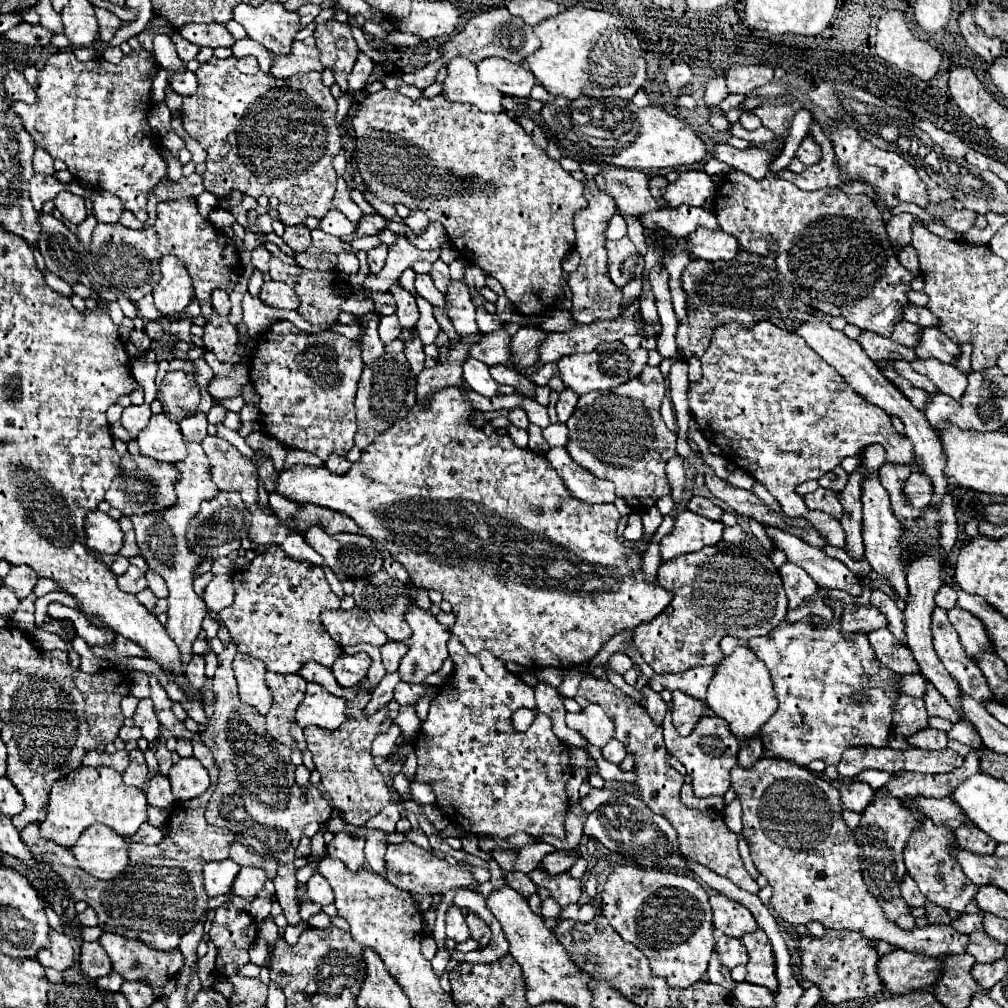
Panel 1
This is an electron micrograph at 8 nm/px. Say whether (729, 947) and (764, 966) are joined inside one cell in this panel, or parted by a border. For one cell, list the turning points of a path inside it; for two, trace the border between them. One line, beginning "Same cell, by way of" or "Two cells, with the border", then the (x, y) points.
Two cells, with the border (740, 939), (742, 941), (742, 944), (744, 944), (749, 956), (747, 965)

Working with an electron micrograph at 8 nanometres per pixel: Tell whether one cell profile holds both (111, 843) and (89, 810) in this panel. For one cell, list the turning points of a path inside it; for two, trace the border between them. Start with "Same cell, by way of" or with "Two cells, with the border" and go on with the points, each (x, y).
Two cells, with the border (71, 849), (78, 841), (78, 838), (80, 838), (80, 834), (83, 834), (84, 830), (96, 824), (107, 826), (114, 830), (116, 834), (126, 838)

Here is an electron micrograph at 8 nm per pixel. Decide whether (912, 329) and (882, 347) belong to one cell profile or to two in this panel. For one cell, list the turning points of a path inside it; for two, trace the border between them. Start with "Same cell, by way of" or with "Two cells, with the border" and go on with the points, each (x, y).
Two cells, with the border (891, 337), (891, 339), (894, 340), (894, 342), (898, 342), (898, 344), (903, 344), (915, 349)

